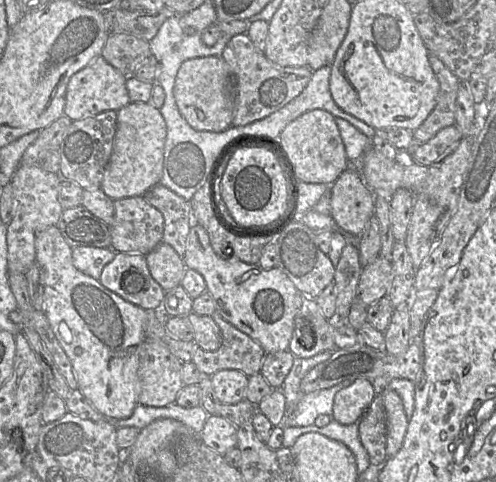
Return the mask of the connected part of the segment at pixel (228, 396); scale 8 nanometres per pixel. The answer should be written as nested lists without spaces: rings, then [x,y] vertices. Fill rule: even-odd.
[[[225,369],[211,377],[214,393],[222,404],[237,404],[245,399],[248,376],[242,371]]]

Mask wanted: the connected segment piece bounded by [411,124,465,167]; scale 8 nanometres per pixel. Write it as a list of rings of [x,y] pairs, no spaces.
[[[454,124],[440,130],[425,143],[417,143],[411,150],[415,163],[426,167],[441,161],[465,137]]]

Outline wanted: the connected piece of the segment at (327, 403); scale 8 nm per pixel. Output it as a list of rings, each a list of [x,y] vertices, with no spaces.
[[[346,380],[333,387],[304,394],[296,409],[286,415],[281,426],[304,427],[313,425],[316,418],[321,414],[332,417],[336,393],[353,382],[354,380]]]

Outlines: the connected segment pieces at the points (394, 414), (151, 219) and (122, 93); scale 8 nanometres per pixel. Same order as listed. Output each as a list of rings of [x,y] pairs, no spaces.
[[[386,388],[381,394],[387,419],[387,447],[388,457],[394,456],[401,448],[408,427],[401,397],[393,389]]]
[[[143,196],[113,201],[111,248],[115,252],[147,255],[162,242],[164,218]]]
[[[98,56],[70,78],[66,91],[64,115],[74,121],[108,110],[120,110],[131,102],[126,87],[127,77],[102,56]]]

